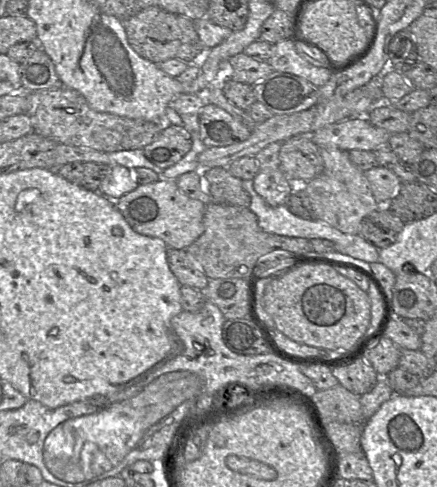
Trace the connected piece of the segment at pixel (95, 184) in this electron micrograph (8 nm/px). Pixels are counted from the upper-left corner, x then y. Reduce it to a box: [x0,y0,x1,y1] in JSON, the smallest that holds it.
[56,162,110,191]

